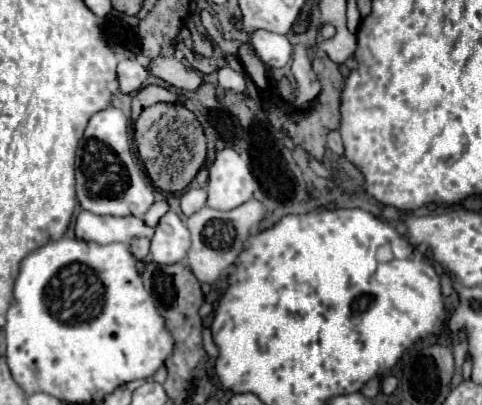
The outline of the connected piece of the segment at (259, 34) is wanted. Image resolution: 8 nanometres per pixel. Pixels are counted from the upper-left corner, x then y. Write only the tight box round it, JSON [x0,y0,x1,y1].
[250,30,292,68]

